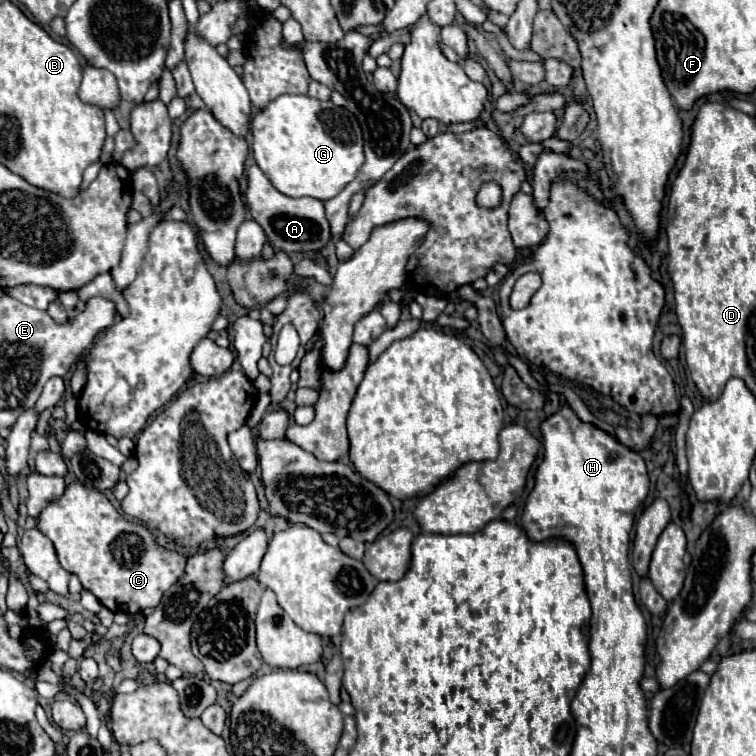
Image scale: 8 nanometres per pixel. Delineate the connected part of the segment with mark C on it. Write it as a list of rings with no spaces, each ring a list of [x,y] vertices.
[[[83,483],[67,485],[65,493],[39,513],[37,529],[53,541],[61,567],[77,575],[81,585],[113,613],[157,607],[163,593],[181,577],[187,561],[175,551],[161,549],[151,531],[121,517],[101,491],[87,489]]]

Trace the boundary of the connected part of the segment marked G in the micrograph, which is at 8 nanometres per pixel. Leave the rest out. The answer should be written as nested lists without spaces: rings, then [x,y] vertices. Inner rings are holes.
[[[281,95],[273,99],[251,117],[251,135],[255,163],[273,187],[289,197],[315,197],[319,201],[329,201],[357,177],[357,171],[365,163],[361,127],[355,115],[345,107],[337,107],[333,101],[319,101],[309,95]]]

